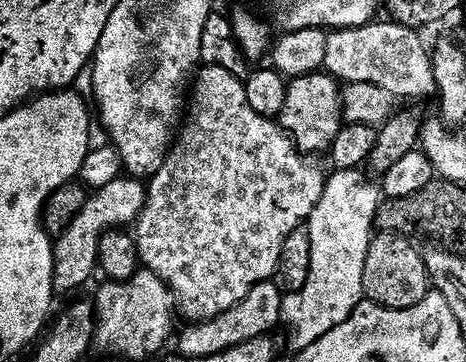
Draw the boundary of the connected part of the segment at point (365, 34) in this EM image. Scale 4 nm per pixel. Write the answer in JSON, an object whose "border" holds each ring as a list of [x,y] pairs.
{"border":[[[371,22],[360,28],[331,31],[327,38],[325,71],[339,82],[371,84],[383,87],[396,98],[410,98],[410,88],[418,88],[418,80],[431,83],[426,48],[417,31],[395,22]]]}

